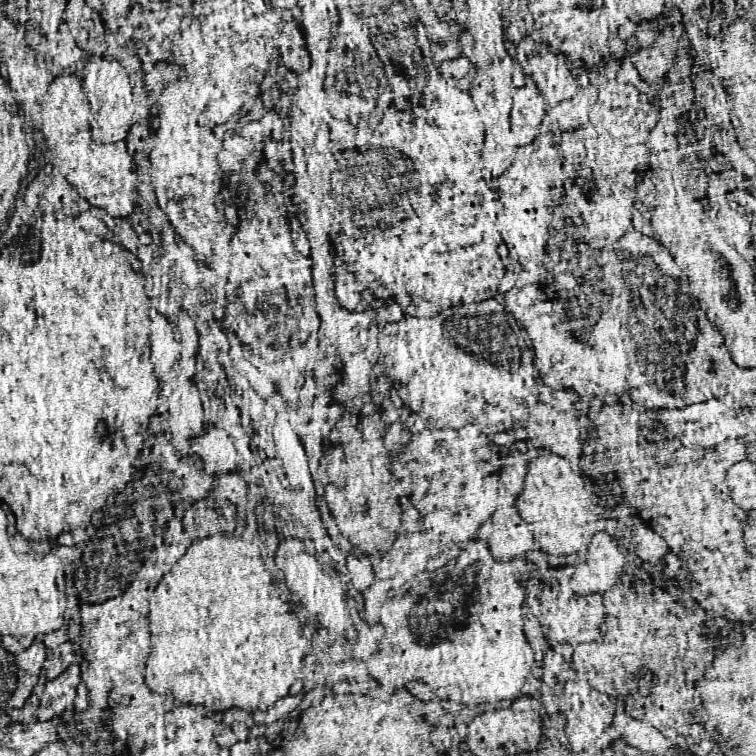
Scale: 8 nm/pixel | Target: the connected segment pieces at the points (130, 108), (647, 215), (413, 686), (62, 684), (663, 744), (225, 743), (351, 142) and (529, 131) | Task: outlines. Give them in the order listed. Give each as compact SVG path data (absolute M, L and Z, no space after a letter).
M93 59L87 61L83 67L83 89L89 97L93 119L91 129L97 141L101 143L121 143L127 139L129 129L135 123L135 103L133 103L133 89L127 73L123 67L113 59Z
M643 209L641 213L637 213L635 217L633 217L633 227L637 229L637 231L641 231L643 235L653 235L653 229L651 229L651 211L649 209Z
M411 681L411 683L407 685L407 691L409 691L413 697L417 697L419 701L423 701L423 703L427 703L427 701L435 699L435 695L433 695L431 687L429 687L429 685L425 685L425 683L421 683L421 681Z
M79 659L77 663L71 663L63 673L59 673L55 679L51 679L41 695L41 705L39 705L39 721L47 721L53 717L63 715L63 711L73 703L77 695L77 685L81 683L81 673L83 673L83 661Z
M625 711L615 713L613 725L623 741L627 745L635 745L637 749L643 749L645 753L655 753L655 755L667 755L669 753L669 743L667 739L651 725L639 719L633 719Z
M219 723L215 727L215 741L221 745L221 747L231 747L235 743L235 737L231 733L231 729L225 725L225 723Z
M333 121L331 123L331 143L337 151L353 149L355 147L355 127L347 123Z
M523 85L513 95L511 109L511 133L515 135L517 145L533 141L539 133L539 125L545 115L545 103L539 91L533 85Z

